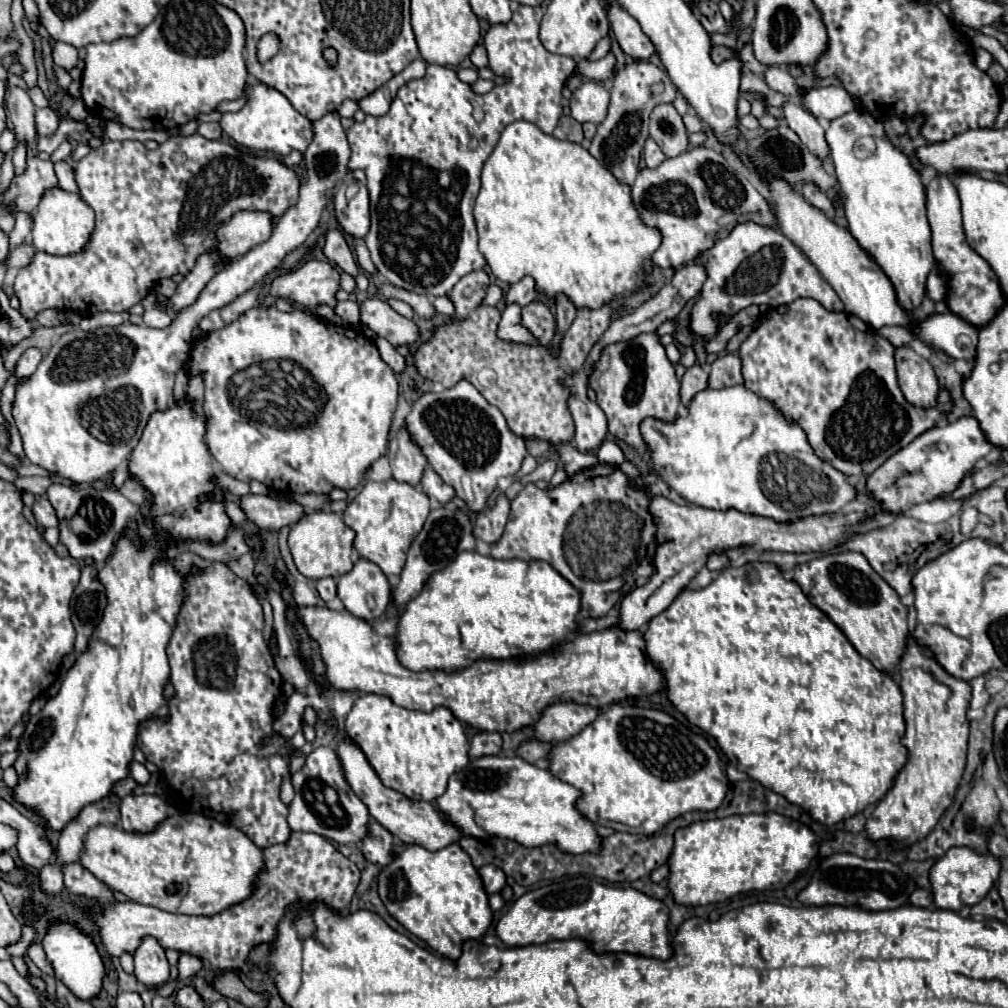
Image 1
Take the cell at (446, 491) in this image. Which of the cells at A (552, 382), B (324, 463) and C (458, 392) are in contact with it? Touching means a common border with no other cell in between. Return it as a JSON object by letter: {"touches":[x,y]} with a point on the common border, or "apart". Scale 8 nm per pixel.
{"A":"apart","B":"apart","C":{"touches":[441,478]}}

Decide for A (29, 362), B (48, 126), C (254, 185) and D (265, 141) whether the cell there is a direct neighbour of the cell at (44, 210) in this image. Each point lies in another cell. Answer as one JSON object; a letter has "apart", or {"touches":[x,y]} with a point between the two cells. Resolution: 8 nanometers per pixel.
{"A":"apart","B":"apart","C":{"touches":[89,233]},"D":"apart"}

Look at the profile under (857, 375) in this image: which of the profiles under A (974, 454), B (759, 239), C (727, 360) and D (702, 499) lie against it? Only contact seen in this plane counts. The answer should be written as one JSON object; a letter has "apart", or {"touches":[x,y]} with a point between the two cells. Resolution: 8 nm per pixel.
{"A":{"touches":[904,446]},"B":{"touches":[811,298]},"C":{"touches":[741,367]},"D":{"touches":[797,426]}}

